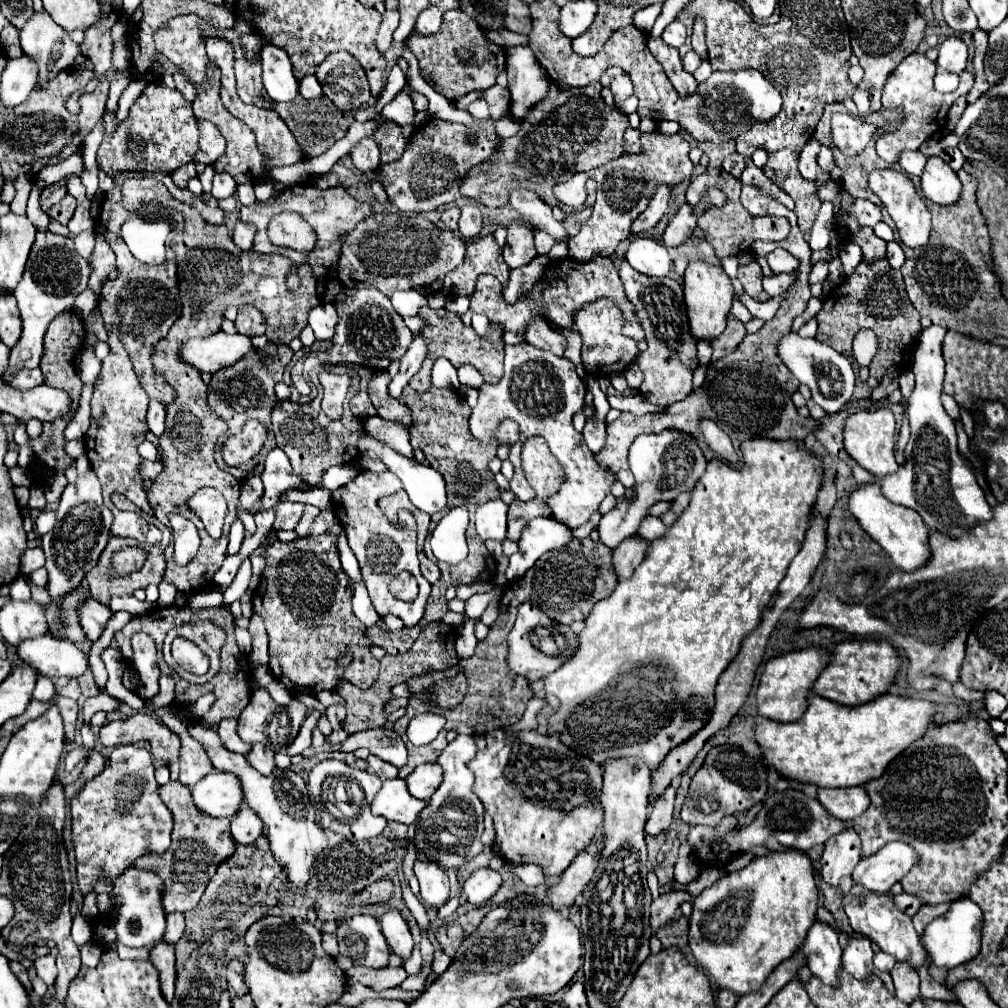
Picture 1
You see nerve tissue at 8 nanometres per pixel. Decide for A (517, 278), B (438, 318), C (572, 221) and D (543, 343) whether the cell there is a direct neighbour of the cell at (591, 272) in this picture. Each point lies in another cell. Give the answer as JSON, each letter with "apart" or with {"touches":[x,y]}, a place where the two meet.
{"A":{"touches":[526,291]},"B":{"touches":[499,325]},"C":"apart","D":{"touches":[536,319]}}

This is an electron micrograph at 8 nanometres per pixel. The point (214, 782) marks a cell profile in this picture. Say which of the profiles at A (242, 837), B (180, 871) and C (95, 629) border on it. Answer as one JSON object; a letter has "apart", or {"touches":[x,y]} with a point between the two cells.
{"A":{"touches":[238,809]},"B":{"touches":[202,811]},"C":"apart"}

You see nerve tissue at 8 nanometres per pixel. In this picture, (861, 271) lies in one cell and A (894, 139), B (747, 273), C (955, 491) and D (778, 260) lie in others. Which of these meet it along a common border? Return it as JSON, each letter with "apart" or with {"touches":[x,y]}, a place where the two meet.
{"A":"apart","B":"apart","C":{"touches":[913,347]},"D":"apart"}

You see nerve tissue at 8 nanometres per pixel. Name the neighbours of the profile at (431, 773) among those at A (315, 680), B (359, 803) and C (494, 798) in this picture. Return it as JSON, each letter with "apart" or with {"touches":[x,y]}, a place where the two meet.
{"A":"apart","B":"apart","C":"apart"}

